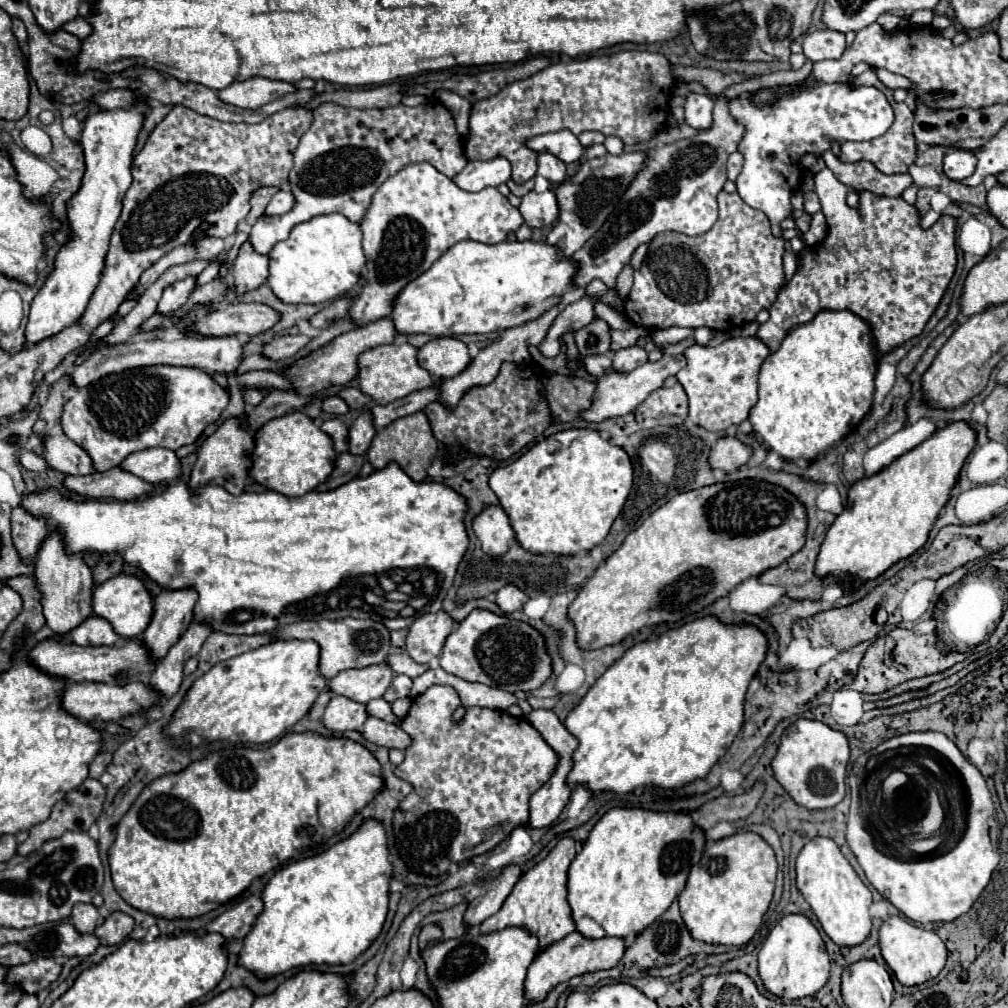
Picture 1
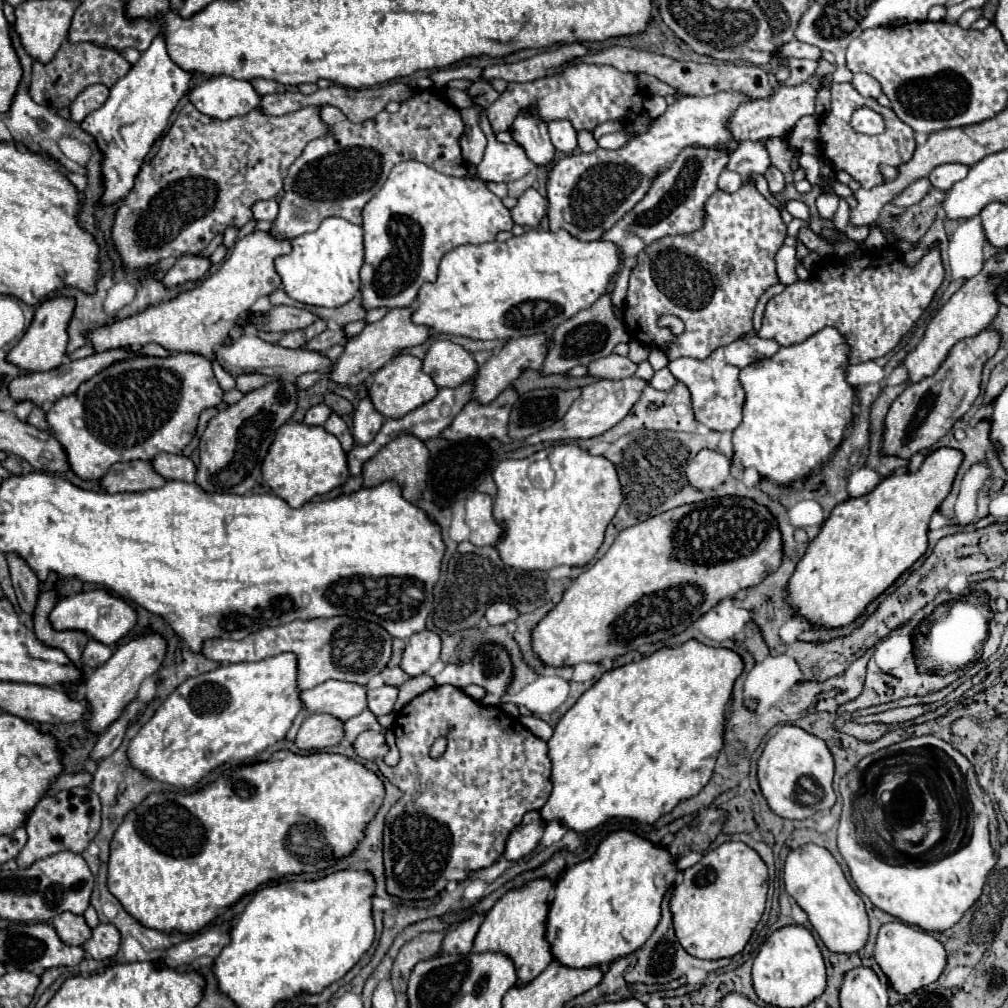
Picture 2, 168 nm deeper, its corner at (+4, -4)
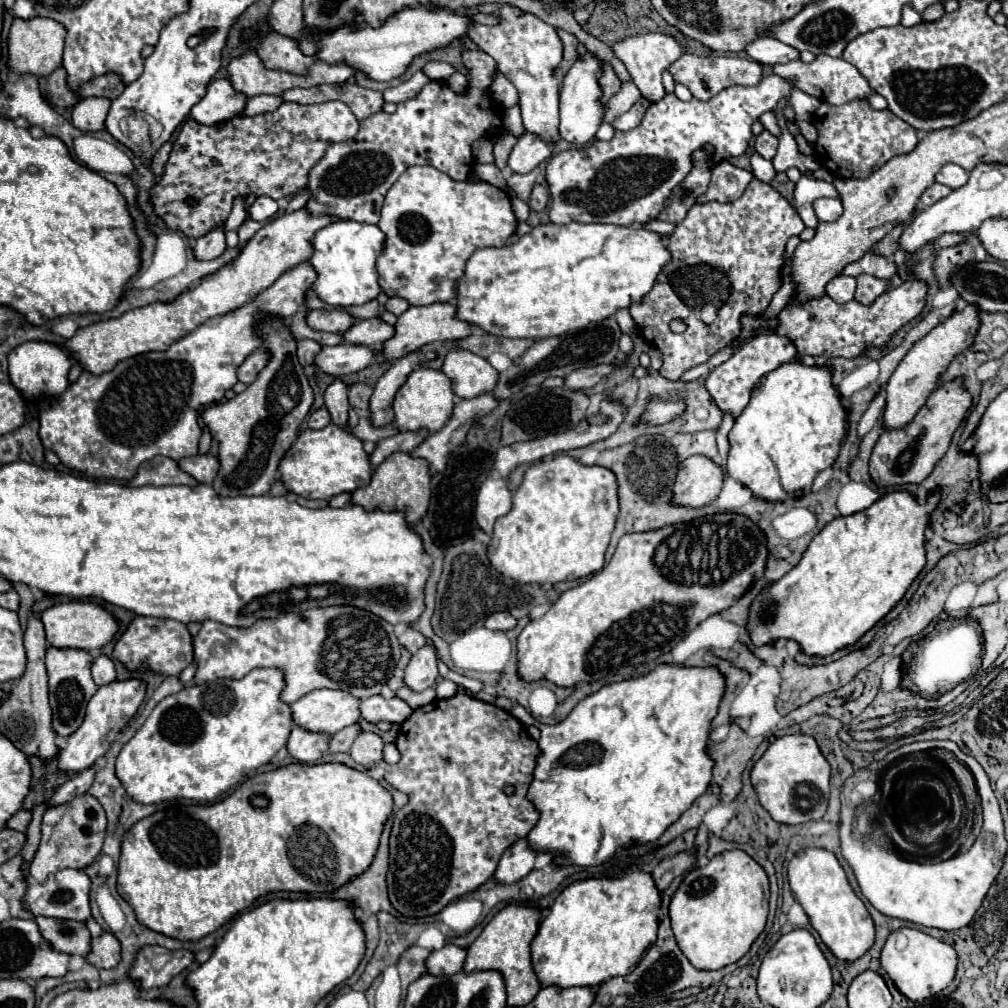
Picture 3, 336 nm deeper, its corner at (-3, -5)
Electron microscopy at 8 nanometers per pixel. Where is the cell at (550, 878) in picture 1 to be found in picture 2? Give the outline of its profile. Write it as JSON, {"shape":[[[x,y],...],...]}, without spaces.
{"shape":[[[532,880],[524,888],[506,892],[484,916],[484,922],[480,924],[480,930],[474,938],[472,952],[502,952],[514,962],[516,986],[530,984],[552,962],[550,946],[544,940],[550,890],[550,880]]]}

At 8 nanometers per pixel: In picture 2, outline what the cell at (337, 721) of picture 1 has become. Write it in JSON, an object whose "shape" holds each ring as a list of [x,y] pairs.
{"shape":[[[312,714],[304,718],[294,744],[302,752],[312,752],[312,750],[334,746],[342,738],[344,738],[344,722],[328,714]]]}

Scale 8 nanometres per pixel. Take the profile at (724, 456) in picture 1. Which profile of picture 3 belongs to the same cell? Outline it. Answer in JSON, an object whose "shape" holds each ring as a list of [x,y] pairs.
{"shape":[[[705,455],[685,459],[673,485],[673,503],[703,507],[715,501],[723,489],[723,477],[723,469]]]}

